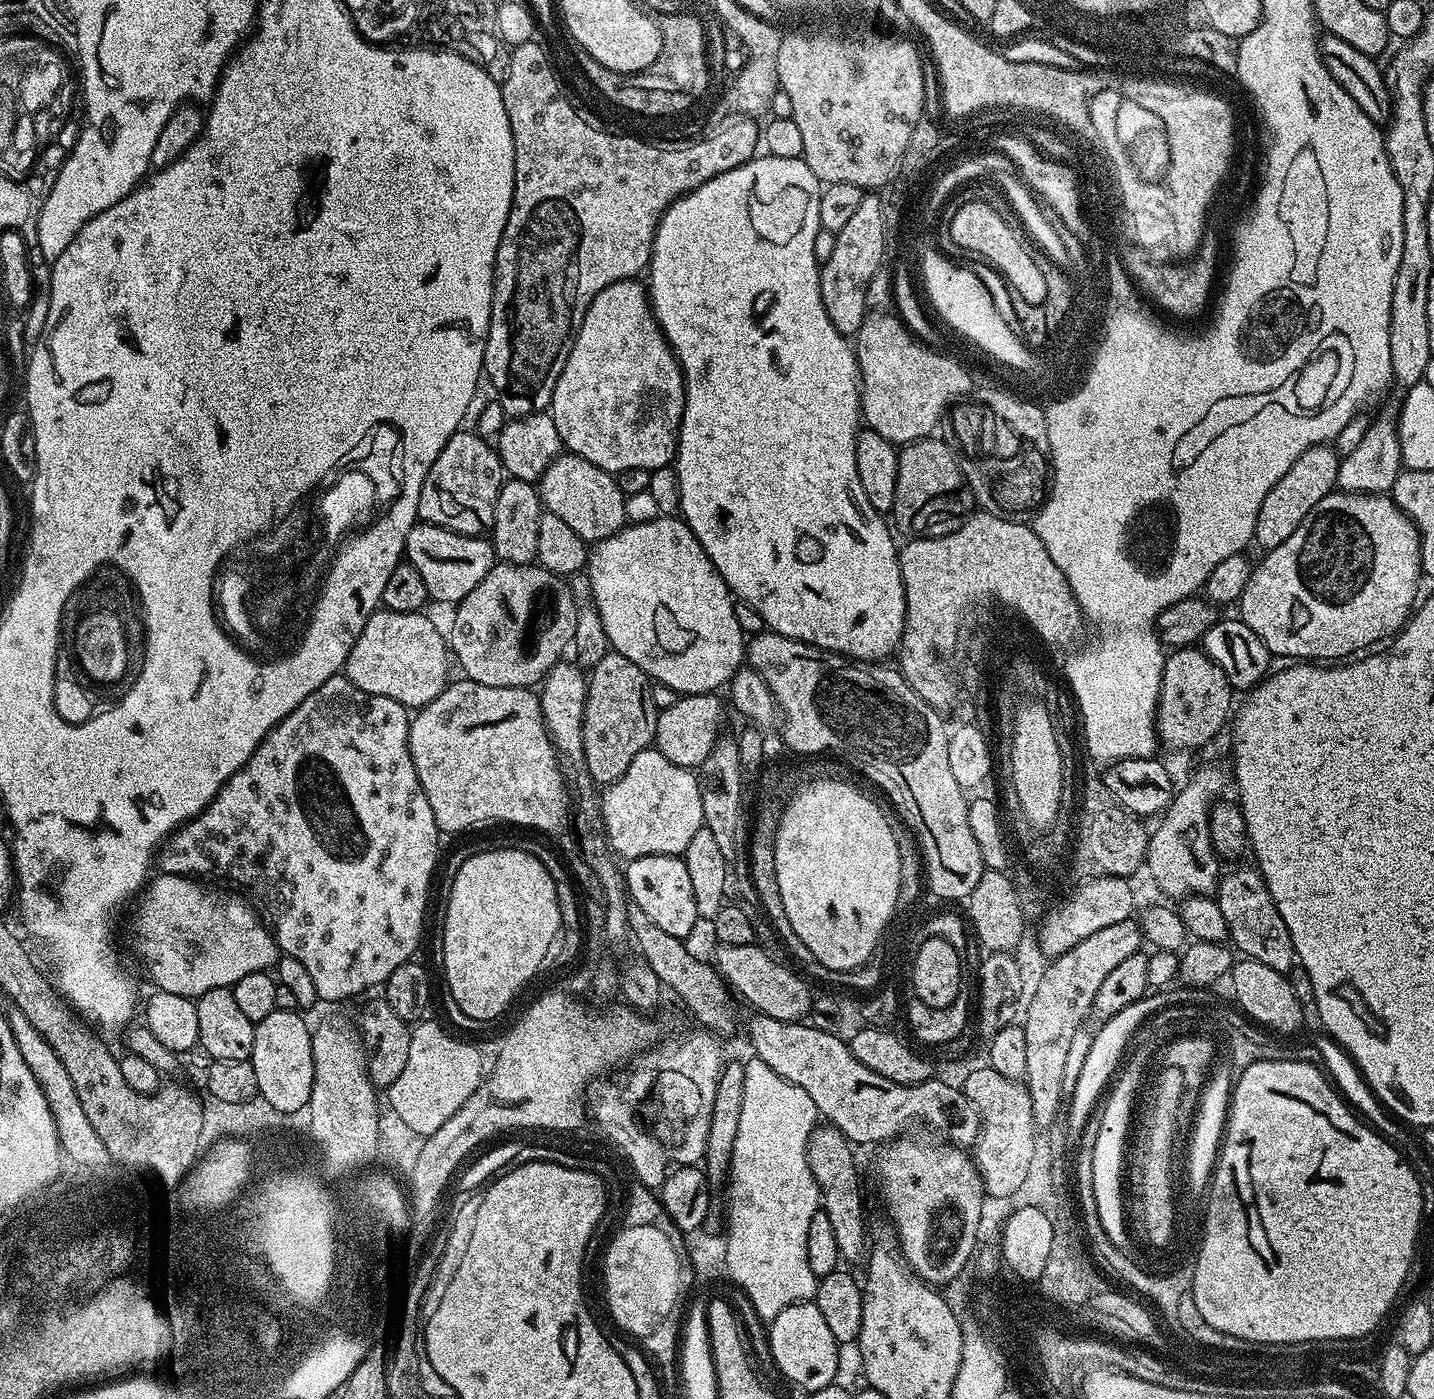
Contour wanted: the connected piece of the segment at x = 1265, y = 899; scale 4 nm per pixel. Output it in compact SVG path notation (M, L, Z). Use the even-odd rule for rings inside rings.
M1251 863L1248 864L1240 864L1229 872L1227 869L1221 875L1214 893L1215 903L1220 905L1222 918L1228 927L1228 935L1237 953L1258 960L1279 972L1291 973L1296 951L1292 945L1290 930L1286 930L1286 922L1278 912L1278 906L1260 869Z

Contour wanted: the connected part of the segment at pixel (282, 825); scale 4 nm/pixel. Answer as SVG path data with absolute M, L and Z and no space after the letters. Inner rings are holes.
M337 674L322 682L298 706L272 725L267 736L261 740L252 755L237 767L236 771L224 781L212 797L211 802L200 808L191 818L184 820L171 833L168 848L176 856L188 860L192 868L208 872L217 868L228 876L233 876L240 884L253 888L268 903L272 915L271 927L274 939L287 955L298 958L310 974L316 987L317 997L322 1000L340 1000L360 992L363 988L383 985L385 980L399 964L413 959L420 935L424 932L424 911L428 908L428 887L432 884L432 871L436 868L436 851L440 848L442 829L437 826L434 810L426 802L426 794L418 782L414 762L408 749L409 709L394 698L380 696L377 692L367 692L343 674Z

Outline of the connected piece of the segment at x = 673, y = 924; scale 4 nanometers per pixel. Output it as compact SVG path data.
M646 854L627 861L626 867L628 869L623 869L622 879L630 900L637 903L659 929L666 930L667 934L688 938L692 927L698 923L698 917L686 862L680 856Z

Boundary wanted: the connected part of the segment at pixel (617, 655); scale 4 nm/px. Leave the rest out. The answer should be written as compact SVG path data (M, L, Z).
M609 650L598 663L591 665L584 693L582 746L584 767L588 769L593 785L612 784L626 772L626 766L630 766L636 755L653 743L657 715L650 677L634 666L624 653Z

